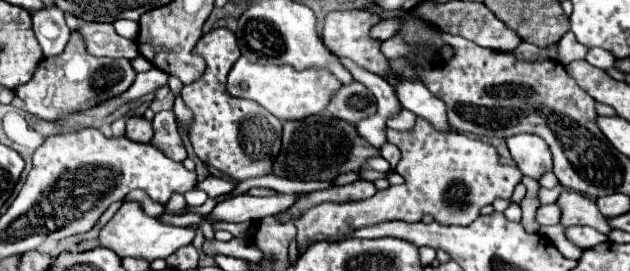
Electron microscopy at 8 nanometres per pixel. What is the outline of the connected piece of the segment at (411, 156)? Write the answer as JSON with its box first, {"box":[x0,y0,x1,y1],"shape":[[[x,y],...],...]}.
{"box":[293,118,523,246],"shape":[[[417,118],[415,126],[407,132],[385,128],[385,136],[387,142],[395,144],[401,150],[401,160],[395,170],[405,178],[405,184],[389,186],[369,200],[325,202],[309,208],[299,218],[293,218],[299,246],[303,246],[315,234],[349,234],[355,228],[389,220],[419,222],[425,214],[431,214],[441,224],[469,226],[479,216],[481,208],[493,204],[495,198],[509,200],[515,186],[523,178],[517,166],[503,166],[499,162],[495,146],[469,138],[455,130],[437,130],[425,118]]]}

